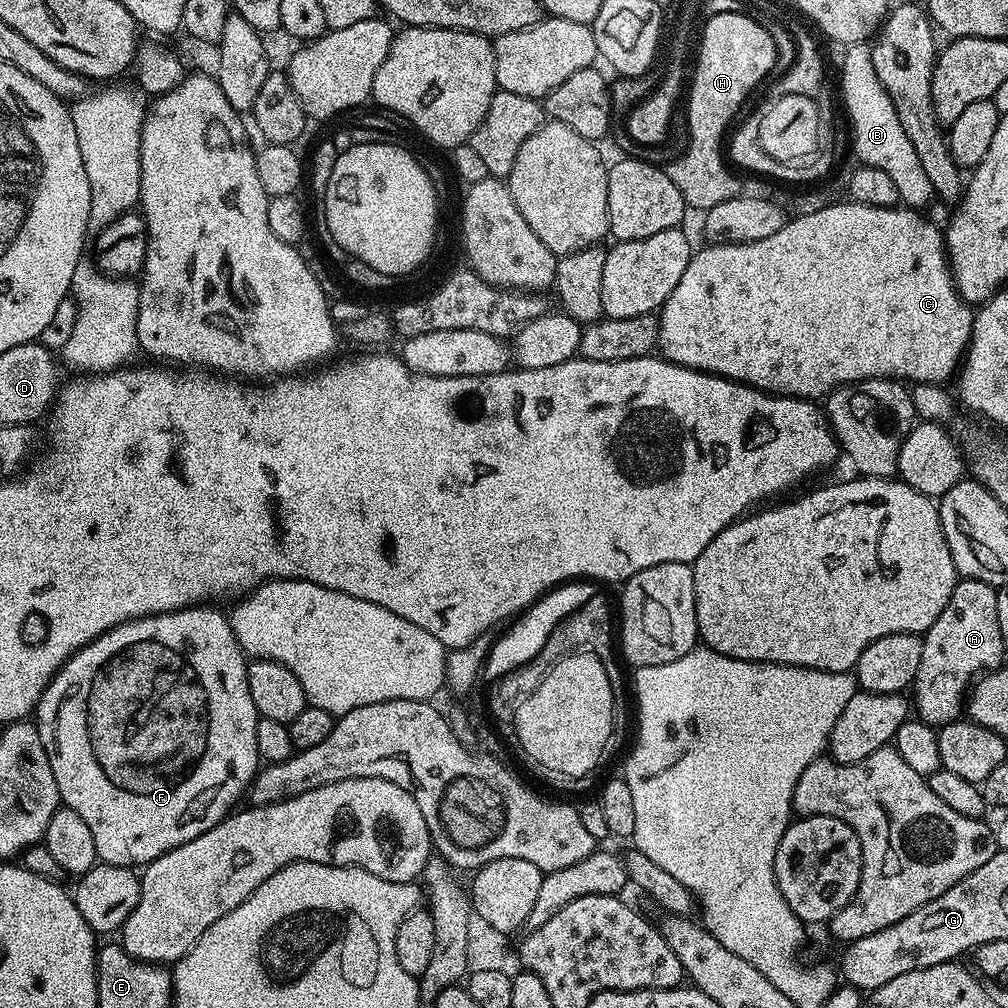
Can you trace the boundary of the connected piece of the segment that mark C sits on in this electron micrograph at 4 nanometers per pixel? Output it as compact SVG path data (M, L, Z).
M853 202L832 203L824 210L814 214L797 215L789 219L776 234L762 241L745 244L714 244L693 251L686 270L678 286L666 298L663 308L659 309L660 338L658 352L663 359L681 364L687 368L697 368L699 372L709 372L740 384L749 384L773 396L797 396L813 402L827 398L835 388L853 384L870 378L886 378L911 382L912 384L943 385L957 375L958 369L968 351L972 340L973 309L965 304L952 280L952 269L948 267L948 257L944 246L944 232L936 229L924 217L923 211L907 206L884 208L882 205L862 205Z

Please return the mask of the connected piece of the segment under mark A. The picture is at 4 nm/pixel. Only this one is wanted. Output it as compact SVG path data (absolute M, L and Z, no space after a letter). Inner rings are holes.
M957 579L954 594L946 602L946 610L923 633L922 662L914 681L914 708L919 719L933 726L943 726L961 719L963 692L968 683L985 672L993 672L1005 663L1006 646L998 622L997 589L981 580Z

